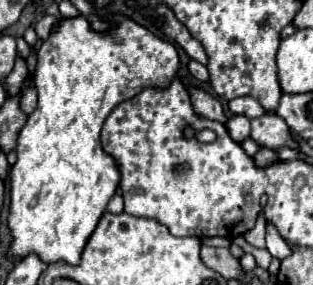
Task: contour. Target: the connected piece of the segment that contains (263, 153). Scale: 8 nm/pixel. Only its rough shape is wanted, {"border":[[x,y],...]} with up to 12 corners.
{"border":[[260,147],[254,155],[257,166],[265,168],[279,158],[274,150]]}

